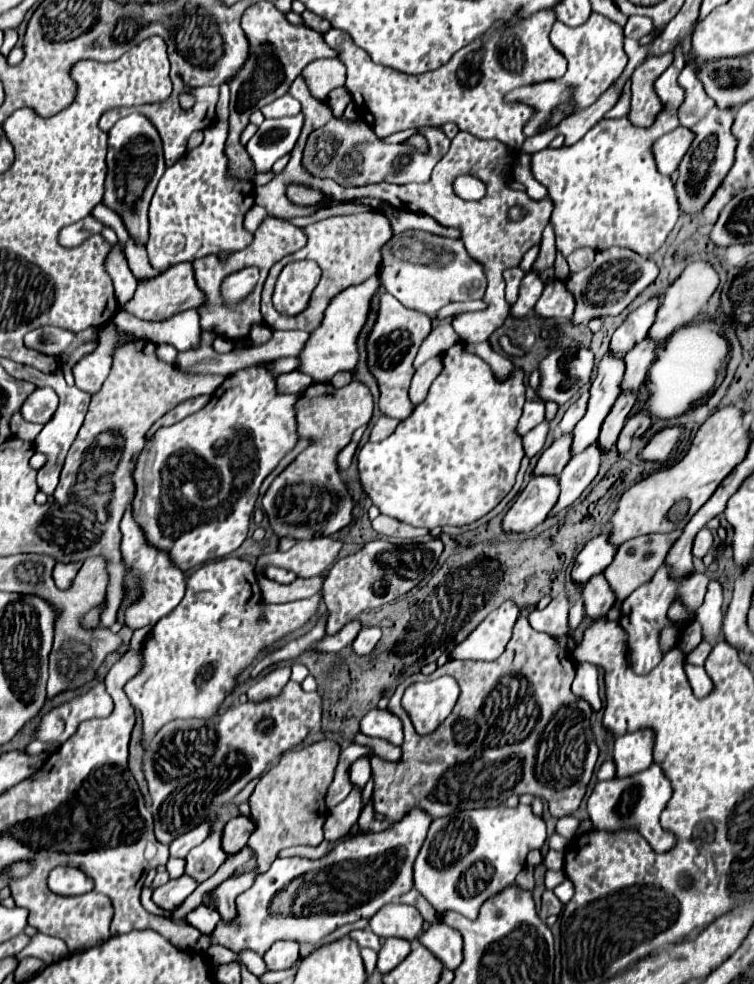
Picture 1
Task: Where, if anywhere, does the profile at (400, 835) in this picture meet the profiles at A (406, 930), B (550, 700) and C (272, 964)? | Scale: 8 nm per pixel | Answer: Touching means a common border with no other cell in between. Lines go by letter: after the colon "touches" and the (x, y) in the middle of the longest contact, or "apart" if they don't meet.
A: touches (382, 906)
B: touches (409, 810)
C: touches (283, 939)

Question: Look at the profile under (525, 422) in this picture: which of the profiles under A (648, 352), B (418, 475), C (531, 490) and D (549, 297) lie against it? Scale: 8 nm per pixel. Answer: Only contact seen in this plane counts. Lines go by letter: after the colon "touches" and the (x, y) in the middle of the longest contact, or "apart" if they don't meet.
A: apart
B: touches (518, 420)
C: apart
D: apart

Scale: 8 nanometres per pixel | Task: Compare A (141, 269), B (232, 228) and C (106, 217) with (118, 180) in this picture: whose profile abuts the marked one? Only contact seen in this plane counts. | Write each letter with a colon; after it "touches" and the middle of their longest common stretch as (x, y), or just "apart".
A: touches (136, 243)
B: touches (149, 206)
C: touches (118, 216)

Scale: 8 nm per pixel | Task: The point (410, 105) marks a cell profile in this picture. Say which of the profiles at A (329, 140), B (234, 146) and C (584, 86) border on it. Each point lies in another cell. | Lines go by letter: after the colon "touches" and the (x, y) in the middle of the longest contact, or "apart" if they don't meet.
A: touches (372, 130)
B: touches (329, 46)
C: touches (539, 82)

